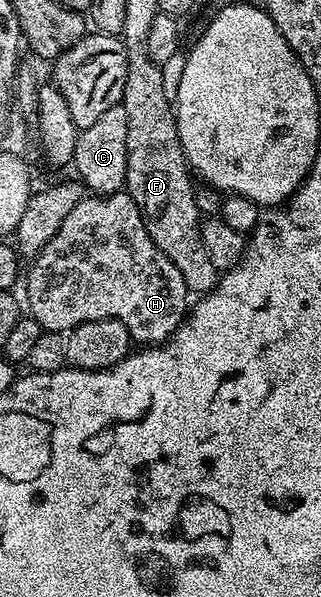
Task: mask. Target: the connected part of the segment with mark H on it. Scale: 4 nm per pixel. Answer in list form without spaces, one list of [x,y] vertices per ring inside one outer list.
[[[127,192],[119,194],[106,194],[103,196],[85,196],[78,204],[74,204],[74,208],[70,208],[70,216],[66,216],[66,220],[62,220],[62,228],[58,228],[58,232],[54,232],[54,236],[46,243],[43,248],[36,253],[36,257],[31,259],[29,268],[26,270],[26,278],[28,274],[28,310],[27,313],[40,325],[41,331],[61,331],[67,332],[73,330],[78,324],[89,322],[90,320],[106,320],[113,318],[122,324],[126,324],[128,334],[132,337],[133,343],[136,344],[163,344],[172,337],[172,333],[184,323],[186,315],[190,310],[190,291],[188,285],[184,282],[182,272],[178,272],[178,268],[170,259],[161,252],[154,244],[154,240],[150,240],[150,232],[146,232],[146,224],[144,217],[140,214],[138,204],[134,204],[134,200]]]

